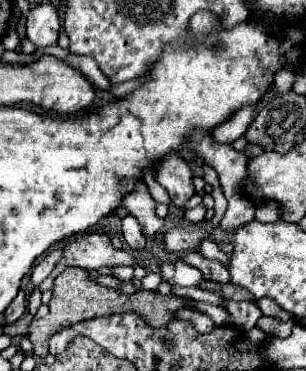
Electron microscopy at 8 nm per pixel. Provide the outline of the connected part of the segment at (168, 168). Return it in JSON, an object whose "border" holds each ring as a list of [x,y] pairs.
{"border":[[[177,154],[167,156],[165,160],[161,160],[157,164],[157,168],[155,168],[155,180],[169,192],[171,202],[177,208],[183,208],[185,202],[195,194],[191,168]]]}

